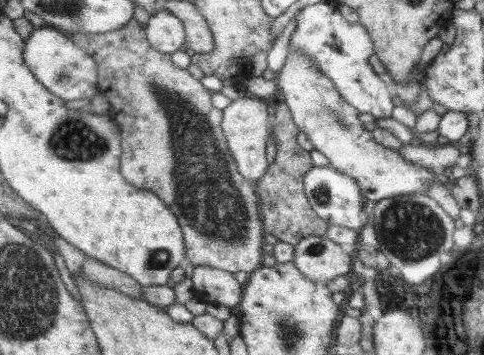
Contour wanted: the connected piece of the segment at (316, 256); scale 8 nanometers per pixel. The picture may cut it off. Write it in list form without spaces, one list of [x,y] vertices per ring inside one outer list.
[[[310,235],[294,245],[293,263],[310,281],[334,281],[350,272],[352,258],[326,236]]]

